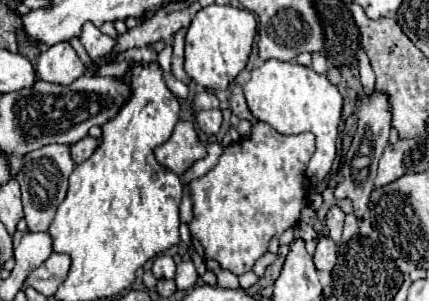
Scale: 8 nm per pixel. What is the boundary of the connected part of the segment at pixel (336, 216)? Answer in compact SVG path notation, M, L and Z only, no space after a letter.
M338 205L330 207L326 213L326 227L328 227L330 237L336 243L340 243L340 237L342 237L342 225L344 225L344 211Z

